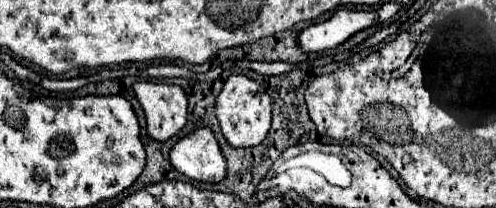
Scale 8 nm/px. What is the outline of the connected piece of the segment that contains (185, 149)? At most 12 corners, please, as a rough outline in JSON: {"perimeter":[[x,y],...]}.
{"perimeter":[[210,128],[170,150],[172,166],[196,182],[220,182],[226,160]]}

